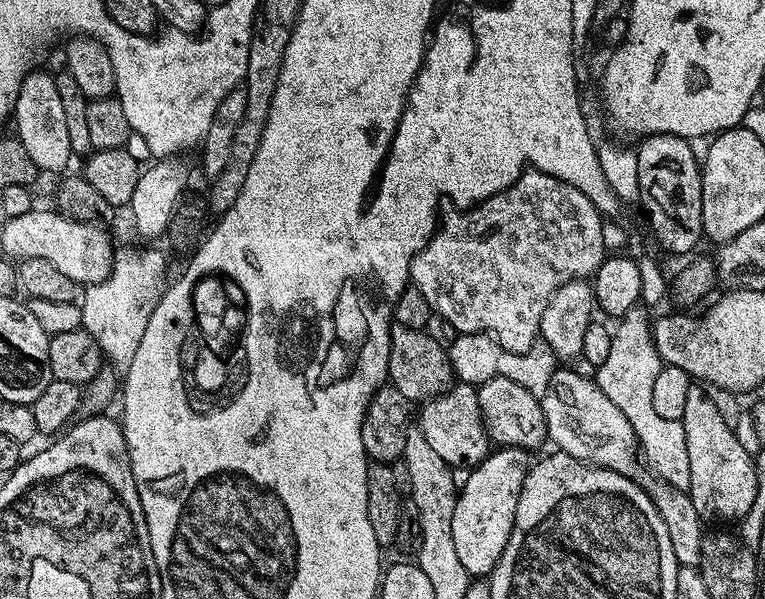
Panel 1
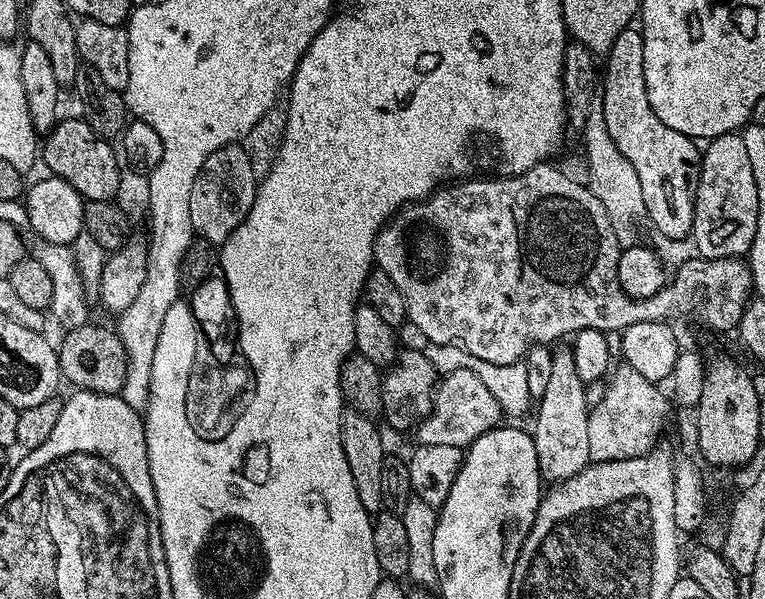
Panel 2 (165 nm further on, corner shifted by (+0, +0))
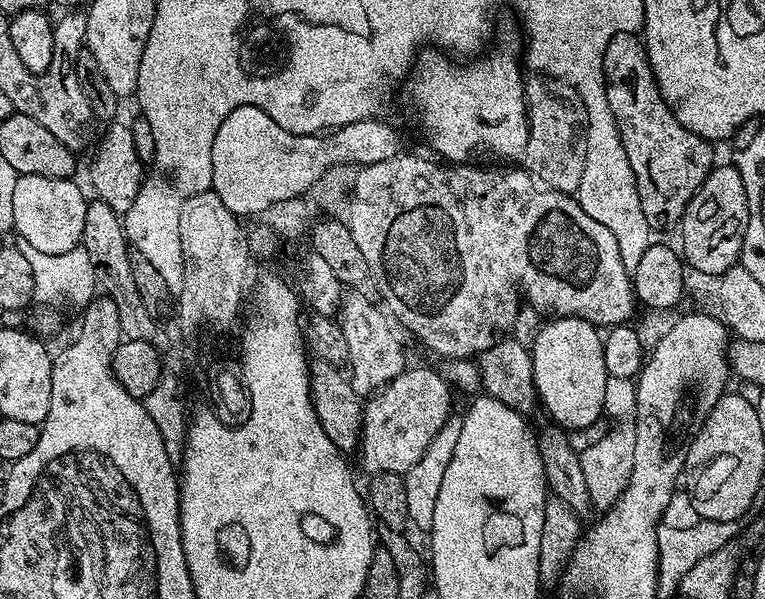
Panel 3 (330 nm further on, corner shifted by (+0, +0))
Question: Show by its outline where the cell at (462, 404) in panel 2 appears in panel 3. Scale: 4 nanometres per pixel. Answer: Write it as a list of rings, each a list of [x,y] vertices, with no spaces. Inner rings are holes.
[[[405,367],[398,378],[394,378],[386,387],[379,389],[375,394],[367,397],[364,405],[364,430],[360,433],[360,447],[358,457],[364,463],[364,468],[368,474],[377,472],[398,472],[406,474],[426,454],[426,446],[434,442],[434,434],[442,430],[442,426],[447,422],[449,416],[453,415],[452,408],[453,389],[447,380],[440,377],[439,371],[432,368],[412,368]]]

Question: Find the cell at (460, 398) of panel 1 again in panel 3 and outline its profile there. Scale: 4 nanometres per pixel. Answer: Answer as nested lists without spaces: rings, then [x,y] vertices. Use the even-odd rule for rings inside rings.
[[[348,290],[343,293],[338,313],[338,323],[342,334],[346,334],[348,347],[346,368],[350,373],[354,390],[362,398],[367,397],[373,390],[386,387],[394,378],[398,378],[398,374],[402,374],[406,367],[404,348],[396,337],[397,329],[393,321],[379,303],[376,305],[371,304],[372,302],[361,292]]]

